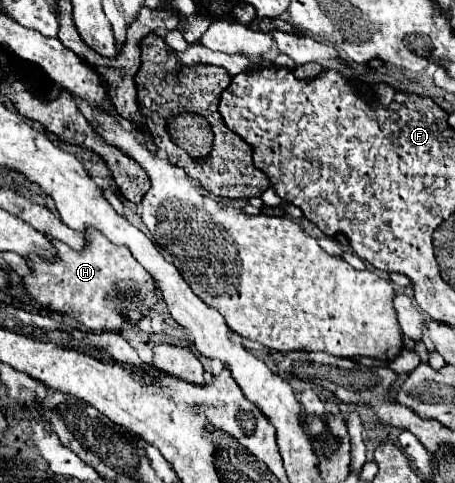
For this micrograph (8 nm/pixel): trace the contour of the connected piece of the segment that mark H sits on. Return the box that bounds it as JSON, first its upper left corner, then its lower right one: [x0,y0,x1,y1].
[22,229,158,331]

